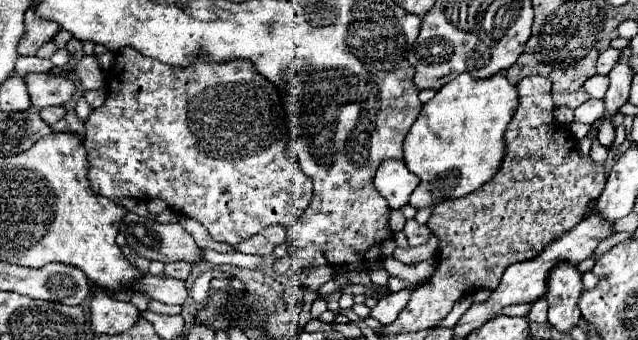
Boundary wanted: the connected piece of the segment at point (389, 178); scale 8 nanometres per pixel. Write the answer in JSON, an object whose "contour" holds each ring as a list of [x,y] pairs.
{"contour":[[[384,160],[374,176],[374,188],[386,198],[390,208],[402,208],[408,204],[408,196],[420,184],[420,178],[412,174],[402,160]]]}

